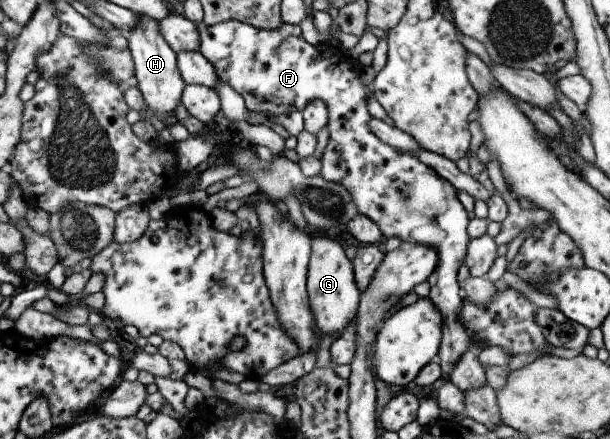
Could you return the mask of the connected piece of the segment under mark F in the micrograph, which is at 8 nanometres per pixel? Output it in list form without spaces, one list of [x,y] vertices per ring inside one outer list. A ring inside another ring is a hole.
[[[204,20],[195,25],[199,31],[200,53],[213,65],[221,81],[233,87],[237,93],[241,93],[247,110],[279,116],[292,111],[302,112],[310,101],[321,99],[327,105],[329,118],[326,127],[330,135],[327,148],[320,159],[321,177],[325,181],[341,183],[351,193],[358,213],[369,217],[379,227],[383,239],[399,237],[402,242],[427,245],[437,251],[437,267],[433,269],[427,281],[430,285],[429,299],[443,317],[438,357],[442,375],[449,376],[463,357],[463,353],[471,350],[470,334],[462,321],[463,299],[458,281],[458,273],[464,266],[470,243],[467,225],[471,214],[465,211],[465,207],[459,201],[458,191],[418,157],[393,149],[373,135],[373,131],[369,129],[369,121],[373,117],[367,108],[367,98],[372,92],[372,87],[364,84],[361,79],[362,64],[354,64],[354,60],[345,55],[346,52],[341,46],[333,46],[326,42],[313,47],[305,41],[299,25],[283,24],[273,31],[257,29],[238,20],[230,20],[223,26],[216,27],[207,25]]]

